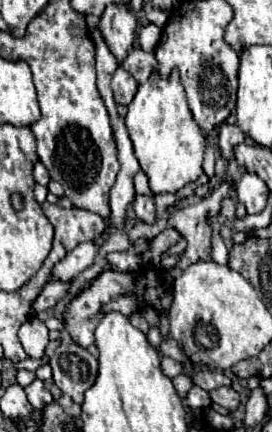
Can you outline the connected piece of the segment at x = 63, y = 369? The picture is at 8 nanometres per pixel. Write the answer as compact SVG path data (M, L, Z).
M70 341L70 343L62 343L54 351L50 365L54 371L56 387L62 393L70 395L72 401L82 403L84 391L90 389L98 377L96 355Z

